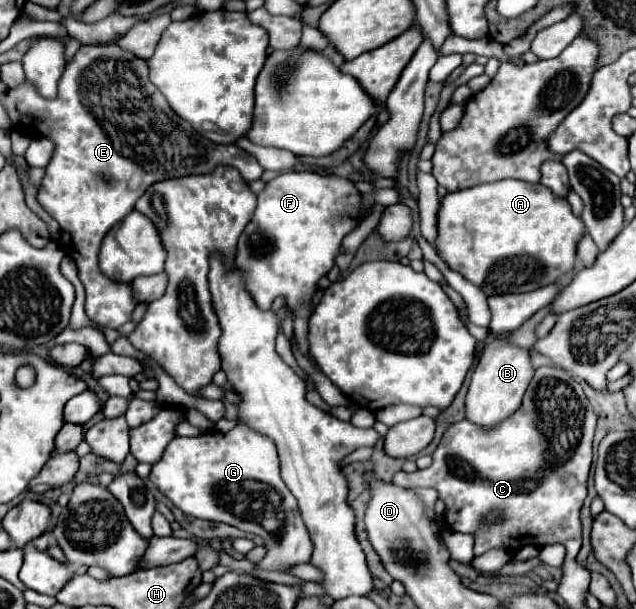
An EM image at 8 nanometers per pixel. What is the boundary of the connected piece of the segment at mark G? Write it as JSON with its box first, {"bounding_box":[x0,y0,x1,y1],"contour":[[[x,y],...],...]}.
{"bounding_box":[149,423,311,571],"contour":[[[237,423],[237,427],[225,435],[203,433],[199,437],[175,437],[165,449],[161,461],[153,465],[149,481],[185,515],[207,519],[207,521],[217,521],[217,523],[227,523],[241,531],[261,535],[267,547],[267,555],[259,563],[261,569],[287,571],[291,565],[307,563],[311,557],[309,531],[305,529],[305,523],[301,523],[301,515],[299,515],[293,493],[287,489],[287,485],[283,483],[279,475],[277,447],[263,433],[249,429],[249,425]]]}

